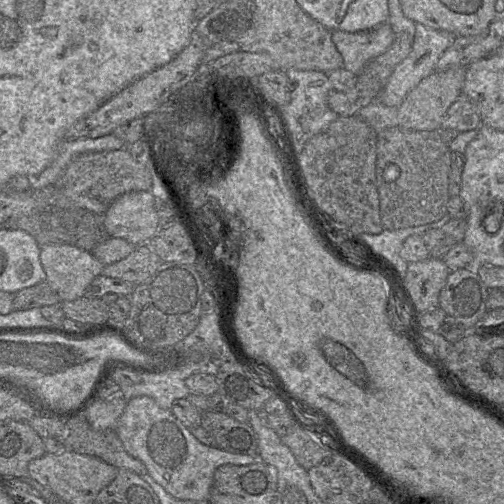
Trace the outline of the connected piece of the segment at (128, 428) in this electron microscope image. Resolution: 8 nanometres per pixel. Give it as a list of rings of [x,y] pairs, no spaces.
[[[138,396],[127,401],[115,429],[125,450],[140,460],[148,474],[169,494],[181,500],[208,500],[214,472],[221,465],[263,462],[258,452],[256,455],[234,454],[201,443],[171,410],[161,408],[149,396]]]

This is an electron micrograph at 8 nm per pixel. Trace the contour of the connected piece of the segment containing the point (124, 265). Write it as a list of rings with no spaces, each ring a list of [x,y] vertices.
[[[143,244],[135,246],[134,250],[120,261],[106,265],[102,275],[138,286],[151,278],[162,263],[162,259],[150,246]]]

